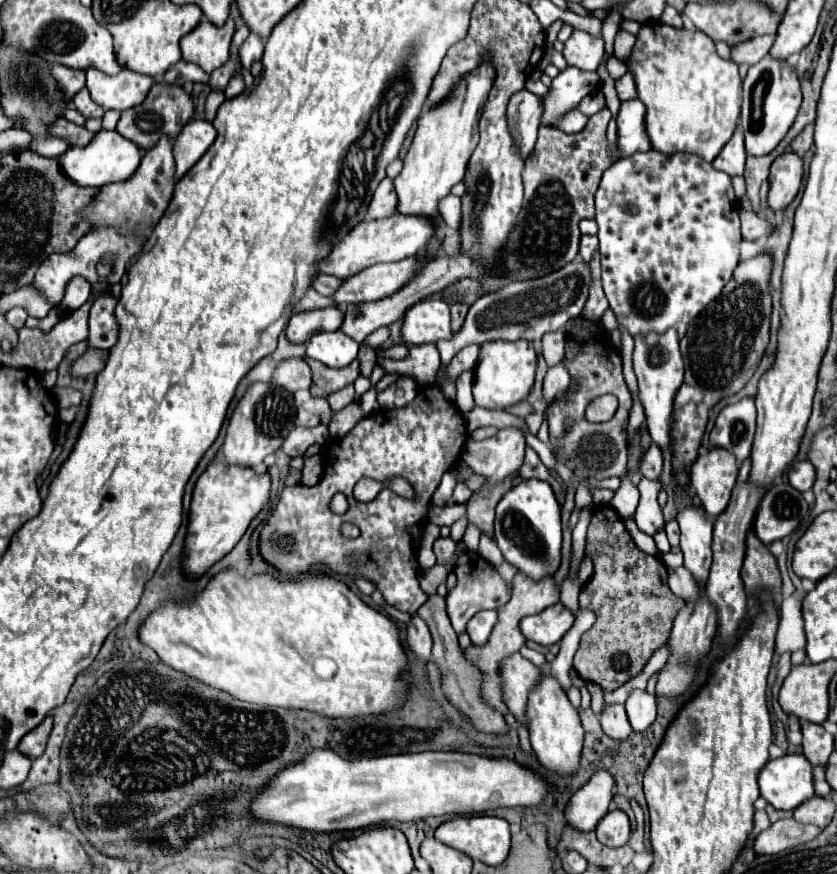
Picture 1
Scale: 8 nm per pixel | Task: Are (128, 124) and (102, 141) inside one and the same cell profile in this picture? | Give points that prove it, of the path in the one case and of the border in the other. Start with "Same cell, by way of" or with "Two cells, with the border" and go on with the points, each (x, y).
Two cells, with the border (115, 131), (119, 132), (119, 134), (123, 138), (126, 138), (127, 140), (133, 142), (133, 144), (136, 144), (142, 151)

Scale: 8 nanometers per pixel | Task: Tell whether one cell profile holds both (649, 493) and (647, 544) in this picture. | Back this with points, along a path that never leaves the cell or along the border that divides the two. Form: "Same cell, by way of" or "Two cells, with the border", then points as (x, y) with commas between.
Two cells, with the border (634, 517), (634, 523), (639, 527), (639, 530), (641, 530), (641, 532), (645, 532), (645, 534), (648, 534), (649, 536), (653, 536)

